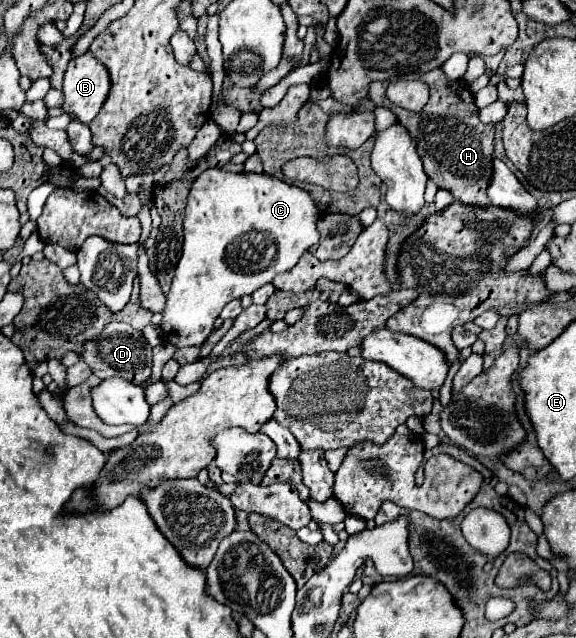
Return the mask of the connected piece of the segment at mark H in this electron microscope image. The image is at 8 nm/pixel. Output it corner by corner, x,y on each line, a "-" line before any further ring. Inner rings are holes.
433,69
423,73
431,87
431,99
421,113
409,113
395,105
387,105
387,81
371,83
369,99
377,107
389,107
399,123
409,131
413,141
417,143
417,153
423,163
423,171
427,177
439,187
453,195
455,201
465,205
483,205
487,207
491,201
487,197
487,185
491,183
491,161
493,161
493,139
495,125
483,125
479,119
477,105
473,101
471,91
459,81
447,81
441,69
-
447,87
453,87
447,93

